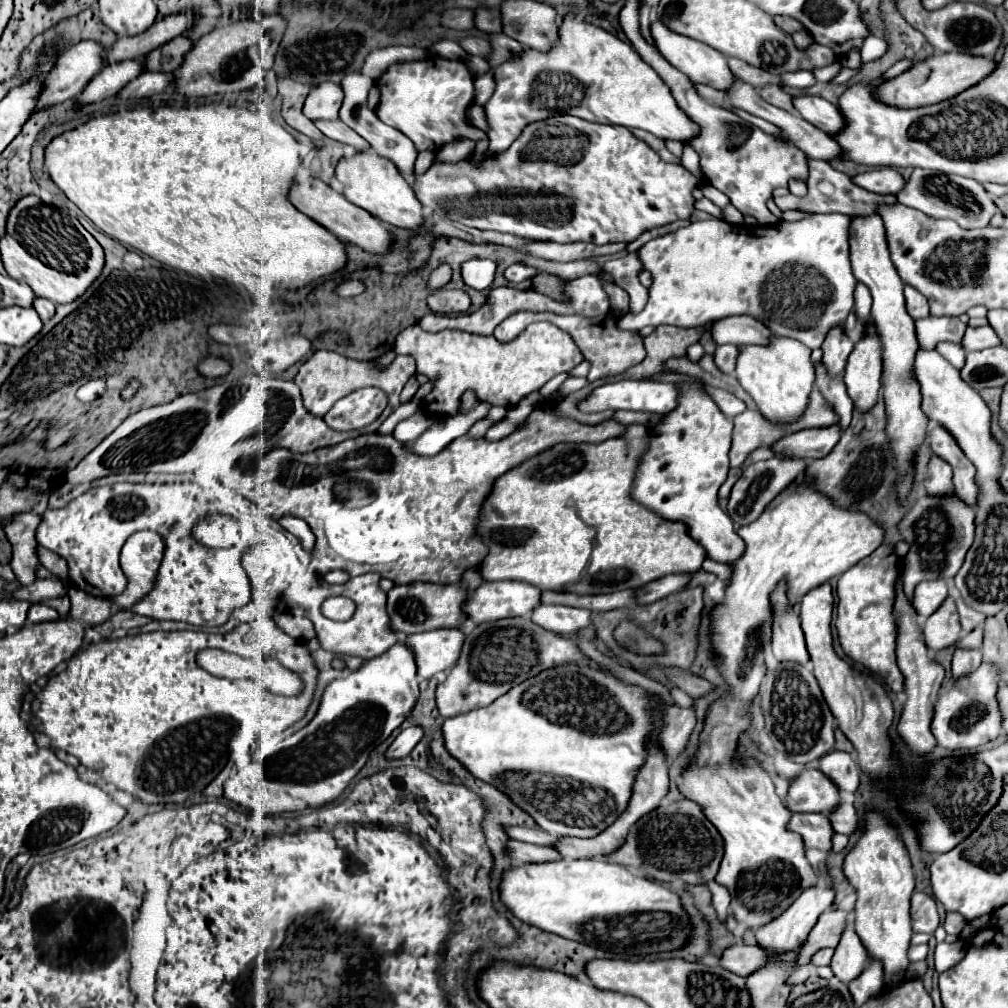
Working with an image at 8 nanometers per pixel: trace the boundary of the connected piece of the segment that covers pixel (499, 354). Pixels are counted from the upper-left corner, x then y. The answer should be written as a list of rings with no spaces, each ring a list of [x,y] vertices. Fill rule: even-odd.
[[[551,323],[529,325],[511,343],[497,343],[495,337],[471,335],[457,329],[427,333],[419,325],[413,325],[397,335],[395,353],[413,355],[417,373],[433,381],[431,393],[421,401],[421,409],[435,417],[453,417],[459,413],[460,398],[467,389],[475,391],[475,397],[480,402],[514,407],[523,397],[527,397],[527,393],[541,389],[549,379],[563,371],[571,371],[583,361],[583,355],[571,335]],[[461,367],[469,369],[469,381],[461,377]]]

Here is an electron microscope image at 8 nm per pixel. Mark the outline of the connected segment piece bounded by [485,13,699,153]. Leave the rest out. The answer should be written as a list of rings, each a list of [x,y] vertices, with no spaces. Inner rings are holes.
[[[567,13],[559,25],[559,39],[549,51],[523,49],[521,55],[501,63],[493,71],[495,91],[485,103],[485,119],[489,129],[489,151],[505,151],[519,133],[535,121],[553,115],[575,115],[591,123],[637,127],[661,139],[677,139],[681,143],[697,135],[697,125],[677,107],[669,87],[647,65],[631,43],[621,41],[613,33],[579,21],[575,13]]]

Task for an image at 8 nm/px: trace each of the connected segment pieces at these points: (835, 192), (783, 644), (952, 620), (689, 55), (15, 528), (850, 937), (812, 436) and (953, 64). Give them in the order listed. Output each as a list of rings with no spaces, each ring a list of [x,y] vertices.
[[[809,159],[809,179],[807,179],[809,191],[805,197],[785,195],[785,197],[774,197],[773,200],[781,211],[805,211],[805,213],[843,213],[843,215],[871,215],[877,211],[877,203],[895,203],[895,195],[877,195],[869,193],[853,183],[853,179],[841,171],[835,171],[829,163]]]
[[[781,581],[773,595],[773,655],[779,661],[797,661],[807,663],[809,653],[805,647],[801,621],[799,621],[799,609],[793,607],[787,599],[787,583]]]
[[[951,597],[945,599],[945,603],[923,623],[923,637],[931,651],[941,651],[959,643],[961,639],[959,613]]]
[[[659,19],[651,23],[651,35],[653,35],[653,41],[657,45],[657,49],[661,51],[661,55],[673,65],[677,67],[679,71],[683,71],[685,75],[689,75],[695,83],[705,83],[713,89],[719,89],[719,91],[725,91],[727,87],[731,87],[735,75],[729,71],[729,65],[727,65],[727,59],[723,53],[719,53],[717,49],[701,43],[701,41],[695,41],[695,39],[689,39],[685,35],[677,35],[673,31],[669,31],[669,27],[665,27]]]
[[[17,513],[9,523],[3,525],[3,531],[13,545],[11,567],[23,585],[35,581],[35,567],[39,565],[35,529],[39,521],[41,517],[35,513]]]
[[[845,929],[829,965],[833,975],[843,983],[851,983],[861,975],[867,963],[869,963],[869,955],[865,953],[865,947],[857,937],[855,929]]]
[[[839,423],[831,427],[815,427],[815,429],[803,429],[795,431],[777,443],[773,443],[773,451],[781,455],[801,457],[801,459],[821,459],[831,453],[831,449],[841,439],[841,427]]]
[[[961,53],[933,55],[929,59],[917,61],[909,71],[901,73],[899,77],[881,83],[881,87],[877,87],[877,97],[887,105],[905,107],[905,109],[935,105],[939,101],[951,99],[953,95],[959,95],[961,91],[969,89],[973,83],[979,83],[981,79],[985,79],[985,75],[989,75],[989,71],[993,71],[993,67],[995,67],[993,59],[979,55],[961,55]]]

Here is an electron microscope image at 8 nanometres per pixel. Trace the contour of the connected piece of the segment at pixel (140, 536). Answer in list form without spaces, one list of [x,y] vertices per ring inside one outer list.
[[[139,531],[127,539],[127,543],[123,545],[123,551],[121,551],[121,567],[123,567],[123,573],[127,577],[127,589],[121,595],[109,597],[111,601],[115,601],[117,609],[133,607],[153,589],[161,559],[163,559],[163,541],[161,541],[159,533]]]

